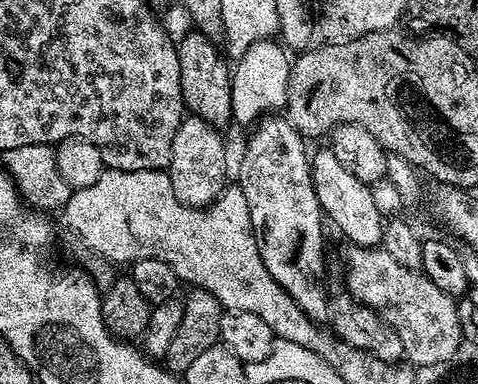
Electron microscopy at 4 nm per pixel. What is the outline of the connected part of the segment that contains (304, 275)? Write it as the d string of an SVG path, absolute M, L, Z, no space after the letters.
M276 113L265 114L263 118L251 128L251 131L252 136L249 137L248 144L244 147L244 156L240 159L240 179L238 179L238 185L242 189L243 195L246 197L246 205L250 209L250 225L252 226L254 237L256 238L258 253L262 257L262 265L266 265L270 277L274 277L274 281L278 281L280 288L299 305L301 311L303 311L309 319L313 321L321 321L320 319L327 320L330 315L330 295L328 299L327 293L324 292L324 227L320 224L322 212L320 210L320 202L316 196L316 190L314 189L314 181L312 180L310 151L304 148L304 143L306 143L305 136L299 135L292 127L292 124L288 122L287 118L281 117Z

